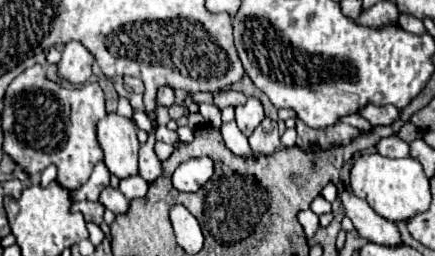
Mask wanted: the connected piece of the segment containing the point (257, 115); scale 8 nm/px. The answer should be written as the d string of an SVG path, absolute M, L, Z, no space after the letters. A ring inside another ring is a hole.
M248 97L244 105L236 107L236 123L246 137L260 125L262 119L264 119L264 107L256 97Z

